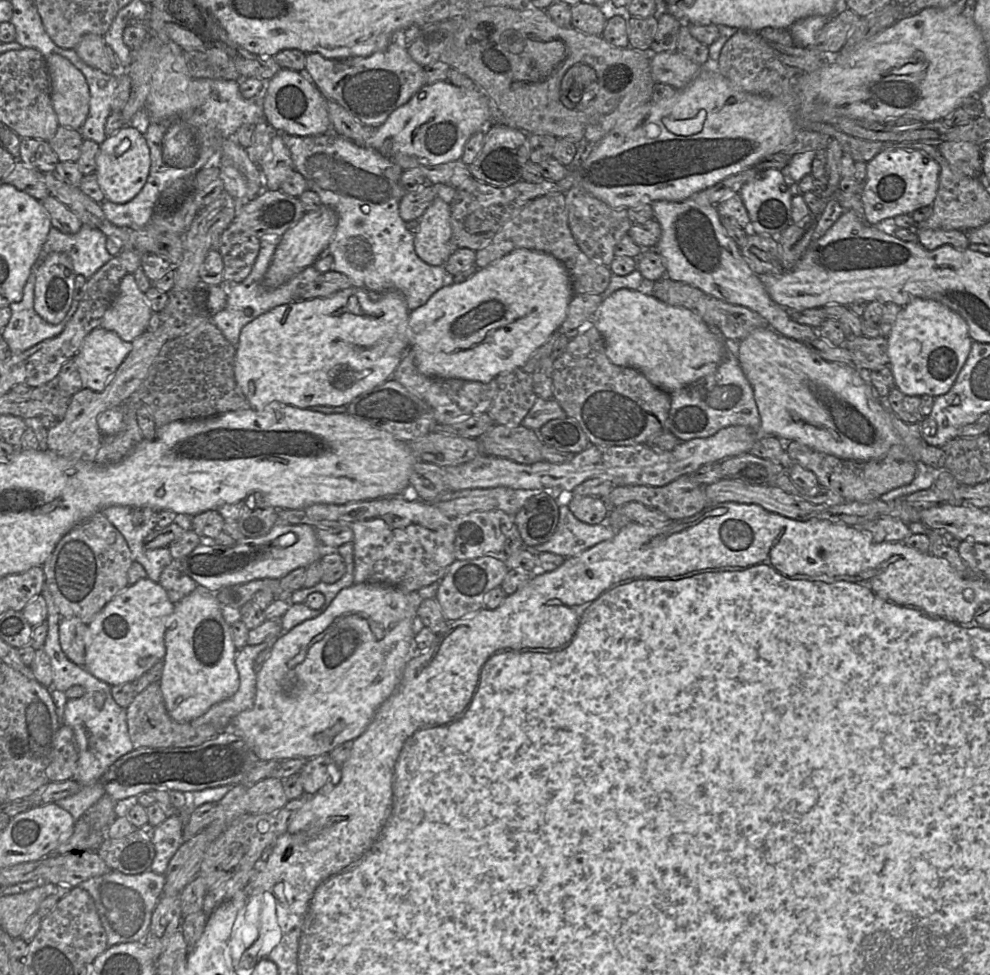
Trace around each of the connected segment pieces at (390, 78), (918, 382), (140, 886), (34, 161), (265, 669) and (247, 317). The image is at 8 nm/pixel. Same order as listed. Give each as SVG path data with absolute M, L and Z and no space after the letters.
M395 43L367 57L328 59L319 53L308 53L304 73L327 100L337 102L359 122L371 128L382 125L395 109L427 85L424 67L411 58L407 47Z
M921 298L902 307L887 340L895 387L908 396L930 395L934 398L951 389L973 343L964 318L938 301Z
M151 869L136 875L110 870L108 873L81 882L78 886L86 890L93 898L106 931L109 947L145 939L150 928L153 911L163 896L165 883L165 875L154 873Z
M21 138L19 159L40 172L54 172L59 162L57 154L46 140Z
M359 583L342 589L323 613L295 626L282 634L275 642L270 656L258 672L253 707L234 717L230 723L230 729L225 732L233 732L241 737L262 761L283 761L292 758L310 759L321 754L328 754L336 746L345 742L353 742L368 727L377 709L397 689L408 660L413 658L411 657L412 642L415 637L413 620L417 616L421 601L417 592L404 593L389 585Z
M268 234L260 238L260 249L249 275L241 282L226 283L226 306L211 317L211 322L235 347L239 342L240 332L247 323L276 306L298 301L301 289L322 274L313 265L309 265L279 287L274 289L265 288L262 281L280 238L281 236L276 234Z

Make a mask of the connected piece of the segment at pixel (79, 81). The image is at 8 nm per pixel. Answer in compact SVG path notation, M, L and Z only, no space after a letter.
M52 53L46 57L50 76L50 96L59 125L79 131L84 124L90 104L90 91L83 73L65 57Z

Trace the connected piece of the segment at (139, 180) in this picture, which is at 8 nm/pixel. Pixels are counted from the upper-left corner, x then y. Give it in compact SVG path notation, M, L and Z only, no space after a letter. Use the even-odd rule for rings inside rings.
M125 125L116 133L107 136L100 144L96 156L96 177L105 200L124 204L132 200L145 185L151 166L150 150L145 136L136 128ZM123 139L129 139L131 146L121 156L115 155L115 149Z

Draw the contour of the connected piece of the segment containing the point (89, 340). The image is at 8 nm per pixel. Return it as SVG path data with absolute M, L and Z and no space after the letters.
M102 327L93 329L83 340L75 358L83 386L96 392L103 391L119 366L132 350L132 342L122 340L118 334Z

